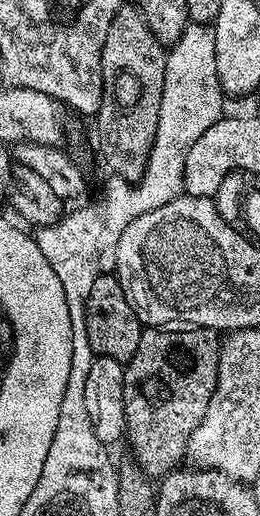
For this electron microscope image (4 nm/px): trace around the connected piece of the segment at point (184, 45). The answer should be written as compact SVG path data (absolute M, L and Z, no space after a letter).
M208 24L186 25L176 43L166 53L164 70L164 94L160 98L160 114L156 126L156 138L150 148L145 174L137 182L111 175L106 184L102 204L95 208L82 208L79 212L67 211L55 224L38 228L36 239L40 254L48 258L48 266L60 278L64 286L64 298L68 298L68 318L72 318L72 370L68 374L68 386L64 390L64 402L60 404L60 422L56 422L56 434L48 449L50 464L58 464L58 480L67 490L94 492L94 488L118 488L118 473L115 461L110 461L111 449L96 438L92 430L92 418L88 418L88 406L84 406L84 382L88 382L88 370L94 361L94 351L88 342L86 329L86 300L88 290L96 278L113 273L114 255L120 234L128 222L140 218L148 210L156 210L178 196L183 195L184 162L192 142L222 119L224 93L216 74L216 38Z

